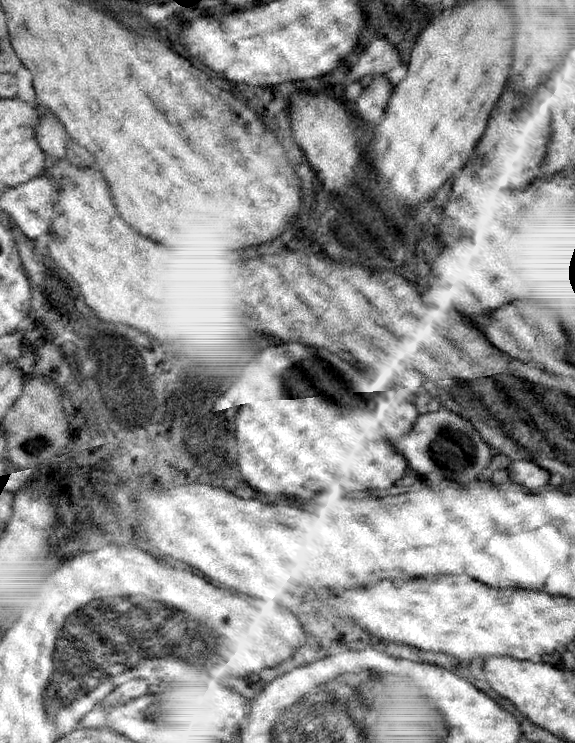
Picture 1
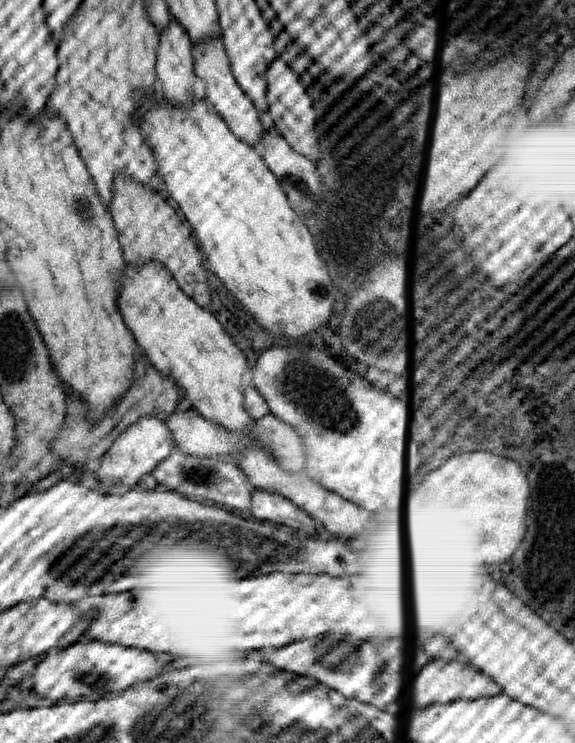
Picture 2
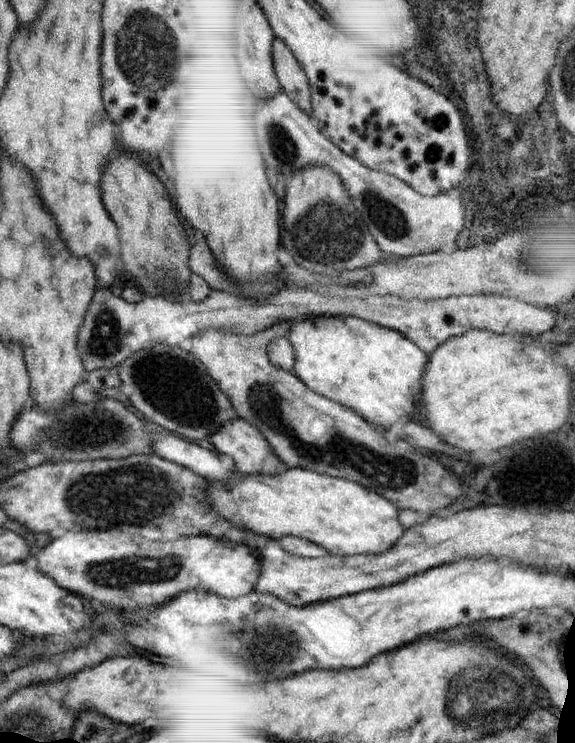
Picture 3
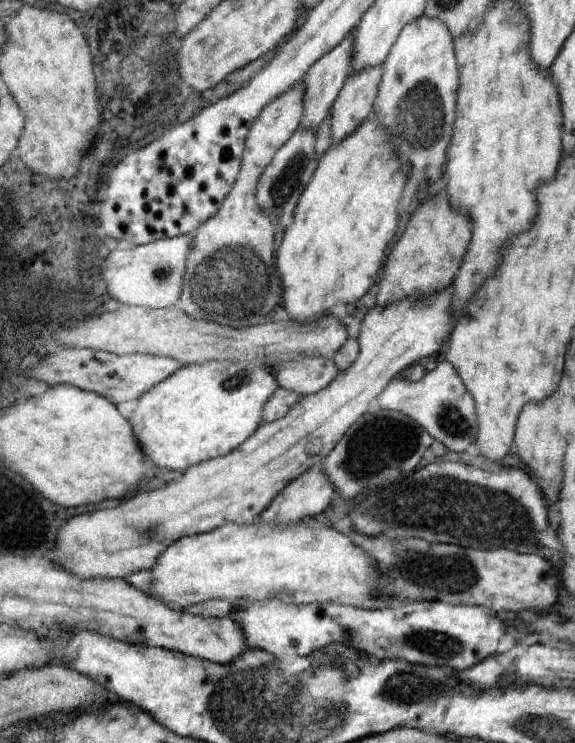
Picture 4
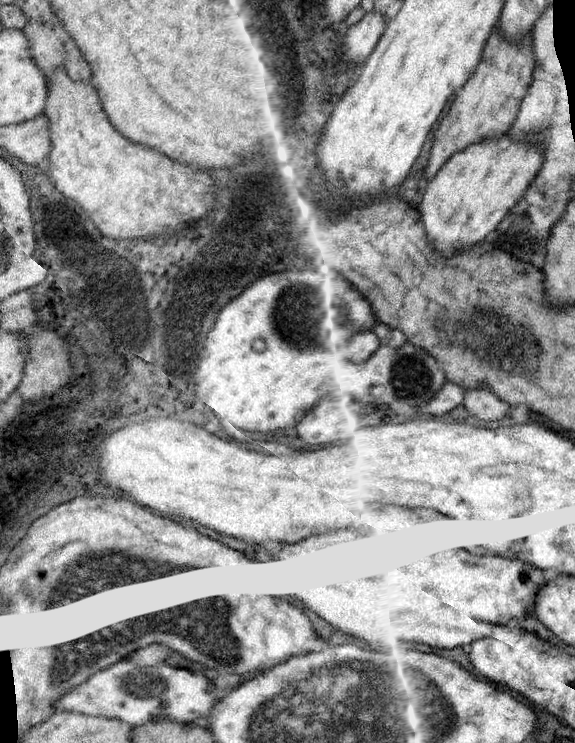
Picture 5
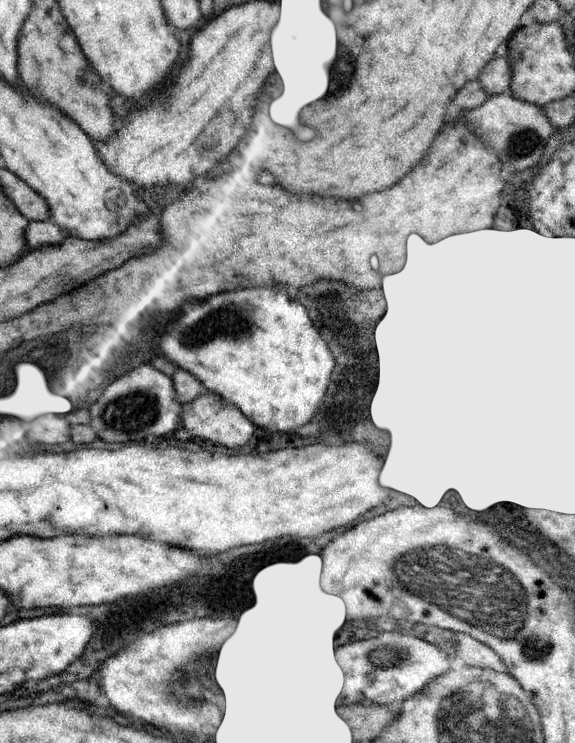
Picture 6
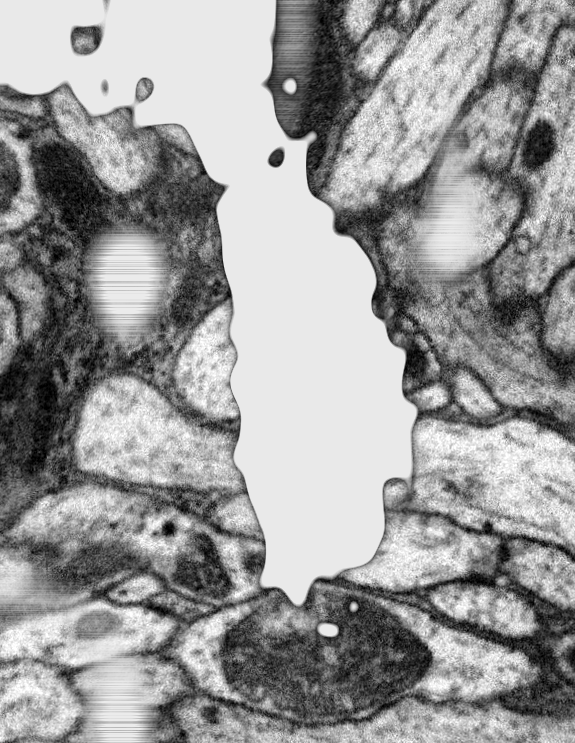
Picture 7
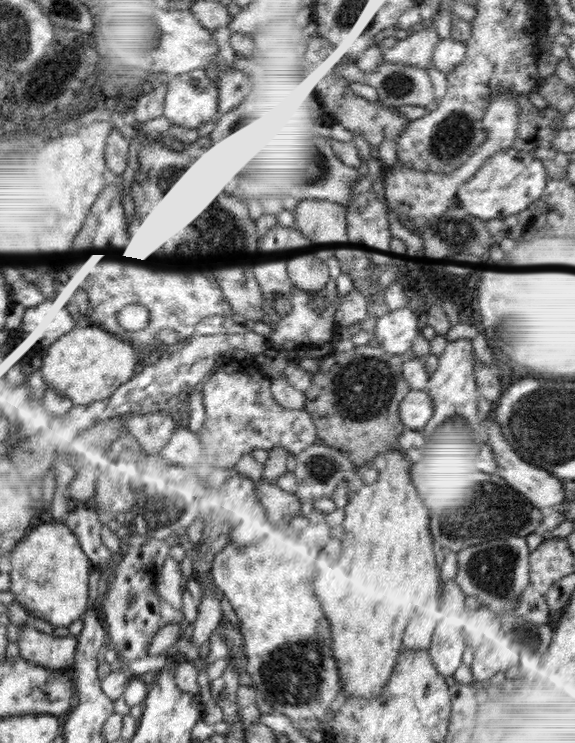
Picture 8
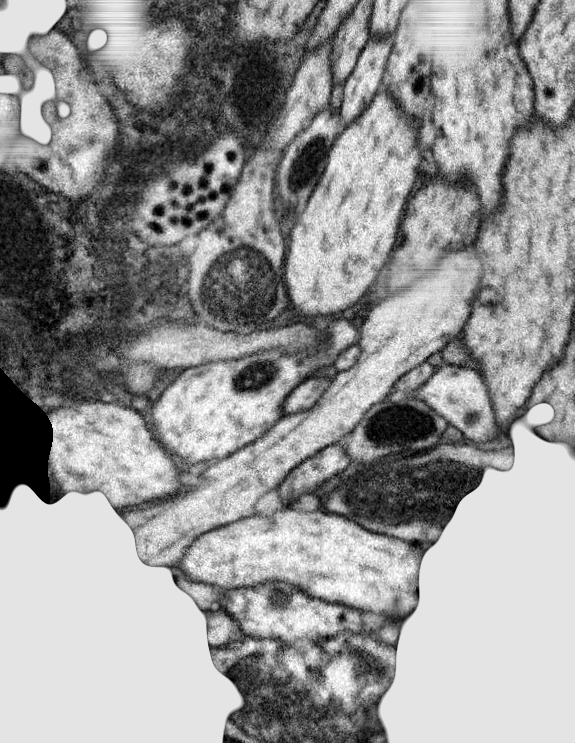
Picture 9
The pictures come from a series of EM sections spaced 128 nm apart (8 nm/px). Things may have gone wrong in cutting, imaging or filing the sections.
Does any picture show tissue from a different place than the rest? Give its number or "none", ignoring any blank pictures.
8

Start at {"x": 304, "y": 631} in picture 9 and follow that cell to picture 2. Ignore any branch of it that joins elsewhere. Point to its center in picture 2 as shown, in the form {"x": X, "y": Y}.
{"x": 371, "y": 672}

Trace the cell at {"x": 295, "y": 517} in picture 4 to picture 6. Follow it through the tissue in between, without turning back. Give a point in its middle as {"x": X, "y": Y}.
{"x": 208, "y": 417}

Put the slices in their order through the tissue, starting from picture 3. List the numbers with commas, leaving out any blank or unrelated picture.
3, 4, 9, 2, 7, 5, 1, 6

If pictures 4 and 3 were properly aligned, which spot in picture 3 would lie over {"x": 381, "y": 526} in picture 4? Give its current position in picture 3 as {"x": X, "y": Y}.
{"x": 157, "y": 456}

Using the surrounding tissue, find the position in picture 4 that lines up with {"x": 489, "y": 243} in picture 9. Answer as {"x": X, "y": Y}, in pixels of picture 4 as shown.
{"x": 495, "y": 248}

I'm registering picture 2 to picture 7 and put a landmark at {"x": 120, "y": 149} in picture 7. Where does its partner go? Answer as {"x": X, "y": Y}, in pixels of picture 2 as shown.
{"x": 476, "y": 252}

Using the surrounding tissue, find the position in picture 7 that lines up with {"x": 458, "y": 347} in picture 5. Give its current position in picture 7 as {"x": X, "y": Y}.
{"x": 465, "y": 349}

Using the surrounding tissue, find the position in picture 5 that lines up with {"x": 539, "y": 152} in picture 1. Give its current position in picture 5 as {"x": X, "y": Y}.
{"x": 540, "y": 72}

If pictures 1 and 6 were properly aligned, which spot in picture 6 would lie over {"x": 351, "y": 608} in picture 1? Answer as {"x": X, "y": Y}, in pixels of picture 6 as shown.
{"x": 238, "y": 568}

